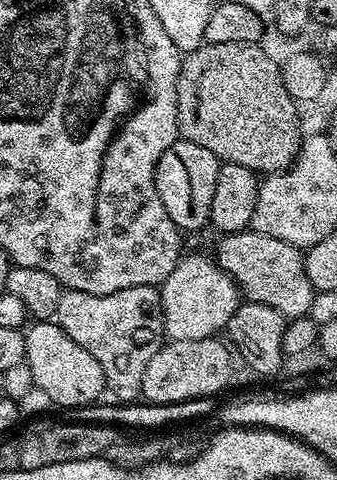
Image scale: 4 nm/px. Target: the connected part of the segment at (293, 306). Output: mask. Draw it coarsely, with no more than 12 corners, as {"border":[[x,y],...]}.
{"border":[[251,228],[221,234],[217,266],[287,320],[315,291],[302,247]]}

